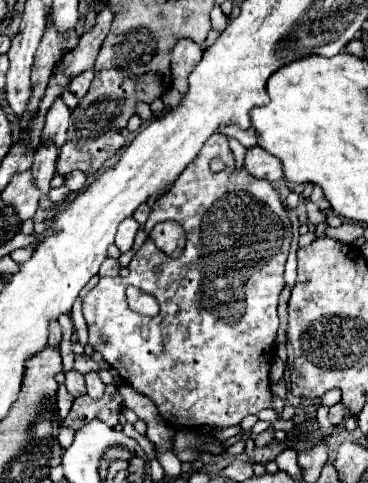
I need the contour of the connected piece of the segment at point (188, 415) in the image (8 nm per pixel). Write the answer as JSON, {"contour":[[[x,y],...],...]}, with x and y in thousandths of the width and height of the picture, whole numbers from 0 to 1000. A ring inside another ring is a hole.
{"contour":[[[582,275],[543,313],[543,325],[489,358],[457,400],[424,412],[391,466],[397,482],[435,458],[478,458],[505,478],[505,511],[484,536],[435,520],[402,491],[353,540],[348,573],[277,573],[266,590],[223,619],[245,714],[315,764],[326,785],[375,814],[408,822],[435,859],[467,884],[625,884],[668,859],[701,855],[734,839],[734,752],[745,743],[745,706],[755,685],[755,615],[772,598],[772,549],[793,499],[793,462],[755,395],[734,375],[701,371],[668,350],[641,346],[620,284]],[[576,329],[603,329],[614,346],[598,358],[571,350]],[[342,590],[364,590],[418,611],[435,648],[397,656],[364,648],[337,615]]]}

